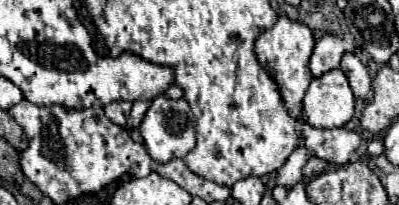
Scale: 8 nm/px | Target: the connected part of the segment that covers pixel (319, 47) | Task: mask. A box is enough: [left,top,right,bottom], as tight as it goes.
[311,35,359,77]

